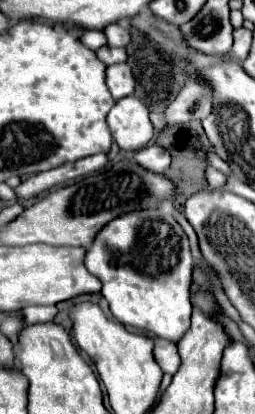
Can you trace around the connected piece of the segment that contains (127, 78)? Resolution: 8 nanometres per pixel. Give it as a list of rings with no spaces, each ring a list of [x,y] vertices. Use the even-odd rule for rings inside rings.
[[[126,62],[112,64],[106,68],[106,86],[108,86],[110,94],[114,96],[114,100],[130,96],[134,92],[134,84],[136,82],[132,78],[132,70]]]

